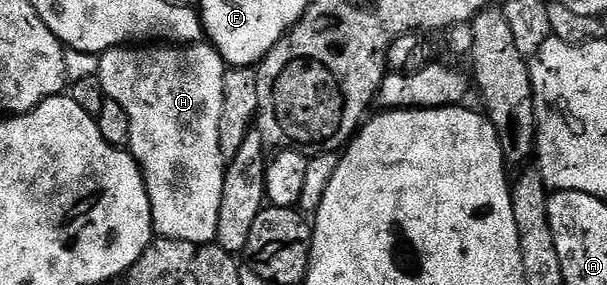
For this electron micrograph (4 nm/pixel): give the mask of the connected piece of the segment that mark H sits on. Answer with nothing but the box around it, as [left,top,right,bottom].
[100,44,226,246]

